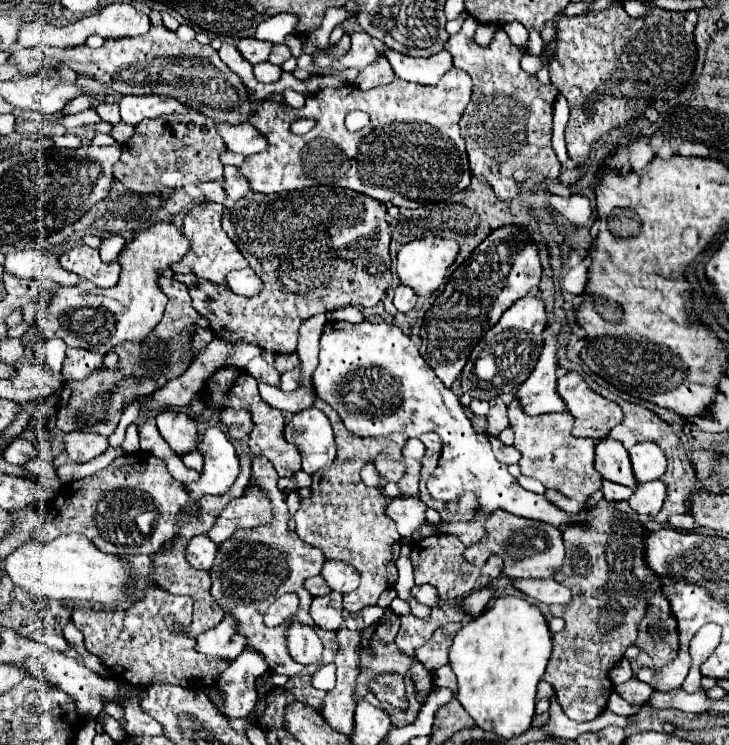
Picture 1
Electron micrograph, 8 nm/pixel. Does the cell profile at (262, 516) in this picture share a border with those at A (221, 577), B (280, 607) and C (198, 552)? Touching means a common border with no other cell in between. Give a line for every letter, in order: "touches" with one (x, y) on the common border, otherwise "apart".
A: touches (255, 526)
B: apart
C: touches (212, 540)

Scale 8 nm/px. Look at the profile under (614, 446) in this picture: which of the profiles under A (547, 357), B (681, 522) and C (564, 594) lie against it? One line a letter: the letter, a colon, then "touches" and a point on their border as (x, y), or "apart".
A: apart
B: apart
C: apart

